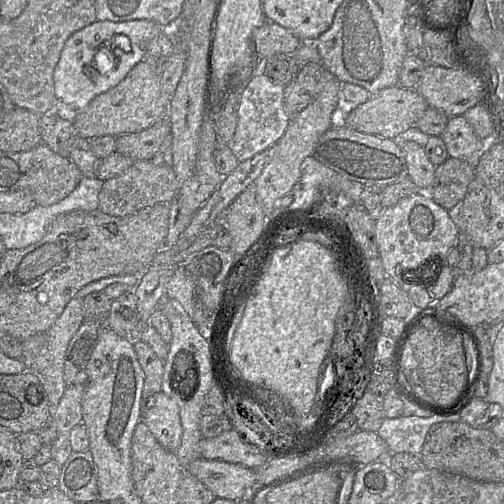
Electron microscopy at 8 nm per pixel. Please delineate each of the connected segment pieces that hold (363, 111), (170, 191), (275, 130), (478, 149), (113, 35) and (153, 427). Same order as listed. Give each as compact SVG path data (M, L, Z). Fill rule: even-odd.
M395 85L385 88L367 102L351 109L345 119L345 126L365 134L399 140L399 135L412 127L428 107L415 89Z
M151 160L135 161L123 173L105 180L99 193L99 209L110 216L127 216L157 203L171 203L179 190L172 166L157 166Z
M254 74L242 92L238 107L237 127L228 143L238 162L244 162L278 142L285 133L290 116L284 106L285 87L271 81L265 74Z
M464 115L449 117L446 128L440 137L446 145L449 157L473 162L475 170L475 160L484 151L484 142L475 134Z
M95 21L66 41L53 74L58 105L72 113L85 108L96 97L116 87L148 56L149 44L163 28L154 21Z
M162 391L151 395L146 403L142 421L159 444L176 452L182 441L182 425L178 404Z

